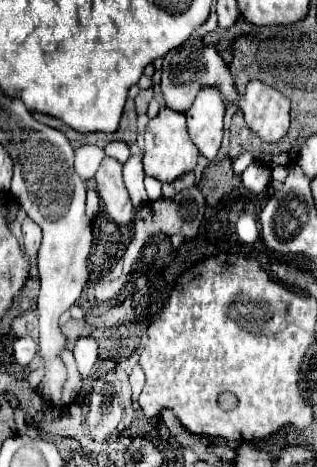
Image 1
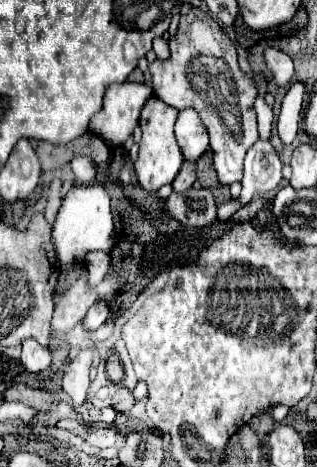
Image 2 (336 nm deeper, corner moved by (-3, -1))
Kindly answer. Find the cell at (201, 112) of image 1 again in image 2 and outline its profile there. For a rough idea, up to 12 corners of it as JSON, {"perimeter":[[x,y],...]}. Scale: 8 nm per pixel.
{"perimeter":[[182,110],[176,138],[184,158],[208,150],[208,132],[196,110]]}

